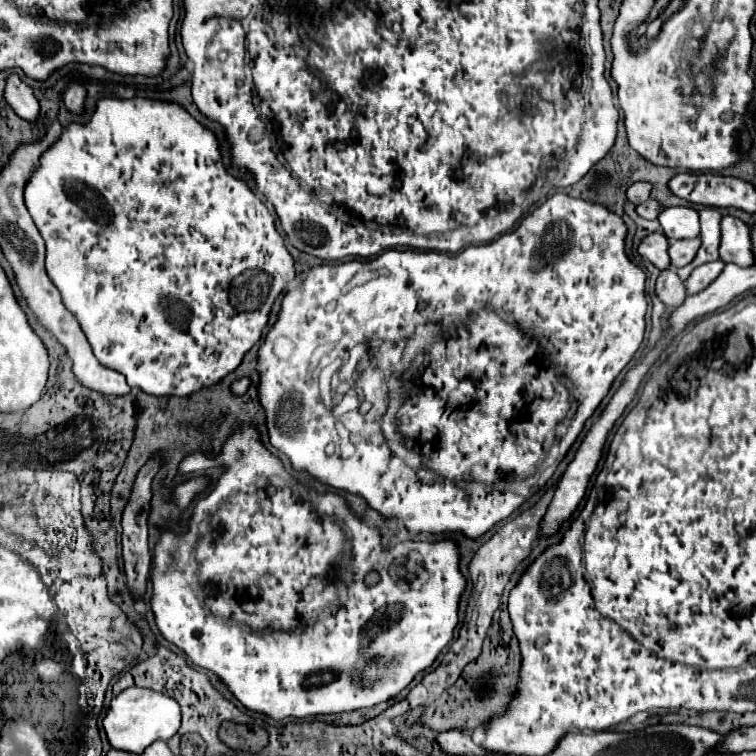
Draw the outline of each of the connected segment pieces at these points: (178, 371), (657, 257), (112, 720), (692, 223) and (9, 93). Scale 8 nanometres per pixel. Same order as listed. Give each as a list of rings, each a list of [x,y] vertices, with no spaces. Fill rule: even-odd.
[[[135,97],[129,101],[101,99],[97,103],[95,113],[85,125],[71,123],[63,131],[59,141],[49,151],[43,153],[39,161],[39,169],[31,175],[29,183],[25,185],[25,203],[37,229],[41,231],[47,243],[47,273],[51,281],[57,285],[57,289],[61,291],[61,297],[67,309],[73,311],[73,315],[77,315],[83,331],[87,331],[87,339],[93,347],[95,357],[99,359],[101,365],[121,371],[127,377],[131,387],[137,387],[149,395],[187,397],[199,391],[201,387],[217,383],[227,373],[231,373],[241,363],[243,355],[261,339],[261,333],[269,319],[269,311],[275,297],[287,287],[289,281],[295,279],[295,267],[293,267],[291,255],[285,255],[285,259],[249,257],[249,247],[285,247],[285,241],[279,237],[271,213],[255,197],[255,193],[247,187],[247,183],[229,175],[223,169],[215,135],[207,127],[197,123],[181,105],[175,105],[175,103],[163,103],[163,101],[141,99],[141,97]],[[237,277],[243,277],[243,283],[233,283]],[[253,277],[259,281],[253,283],[251,281]]]
[[[651,233],[649,237],[645,237],[639,245],[639,255],[649,259],[657,269],[669,269],[671,259],[669,259],[669,239],[663,233]]]
[[[129,687],[111,699],[111,707],[103,719],[103,727],[111,747],[141,755],[153,741],[171,739],[181,725],[181,711],[173,697],[161,695],[153,689]]]
[[[667,207],[659,213],[663,233],[673,239],[699,237],[699,213],[693,207]]]
[[[11,75],[7,79],[5,99],[21,119],[27,119],[31,123],[37,121],[37,117],[39,117],[39,101],[35,99],[33,89],[27,87],[17,75]]]

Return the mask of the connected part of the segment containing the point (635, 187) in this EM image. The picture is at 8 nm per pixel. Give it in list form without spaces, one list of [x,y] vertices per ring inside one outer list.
[[[643,181],[643,183],[633,183],[629,189],[627,189],[627,199],[635,205],[639,203],[645,203],[649,199],[649,193],[651,193],[651,183]]]

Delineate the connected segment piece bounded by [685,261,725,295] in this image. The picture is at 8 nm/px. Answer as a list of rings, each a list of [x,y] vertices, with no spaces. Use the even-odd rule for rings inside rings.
[[[713,261],[713,263],[705,263],[705,265],[697,267],[697,269],[691,273],[691,277],[687,279],[687,283],[685,283],[685,285],[687,285],[687,293],[693,295],[693,293],[699,293],[699,291],[703,291],[705,287],[709,287],[709,285],[721,275],[723,267],[725,267],[723,261]]]

